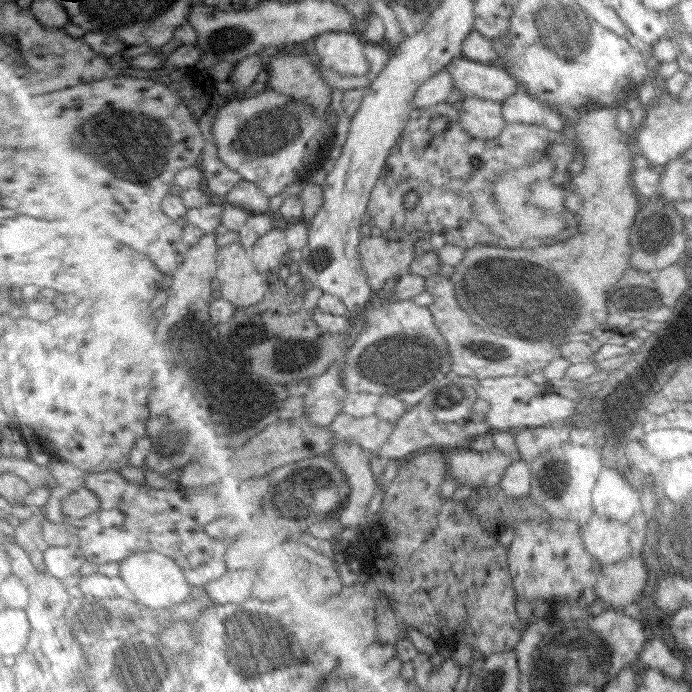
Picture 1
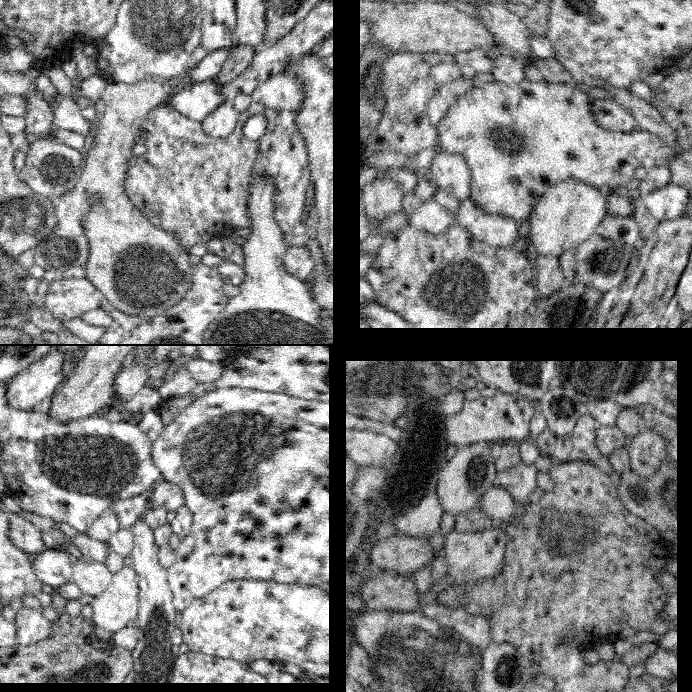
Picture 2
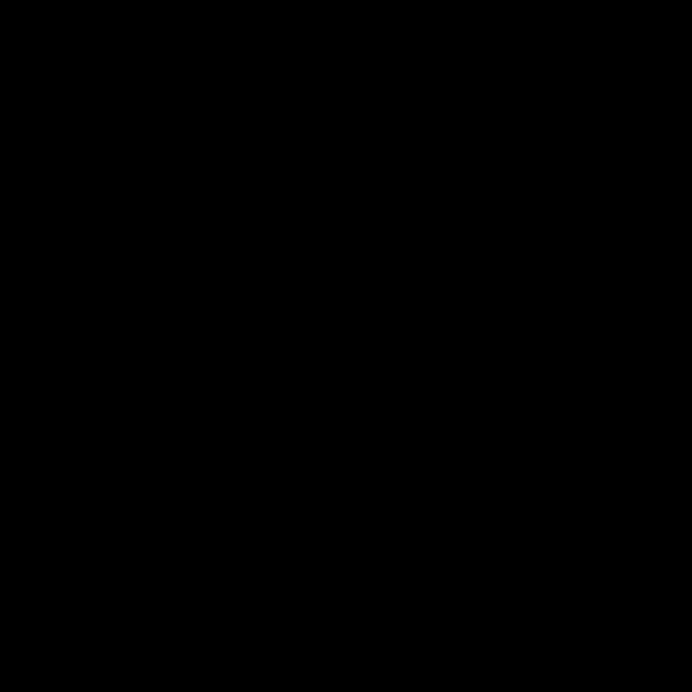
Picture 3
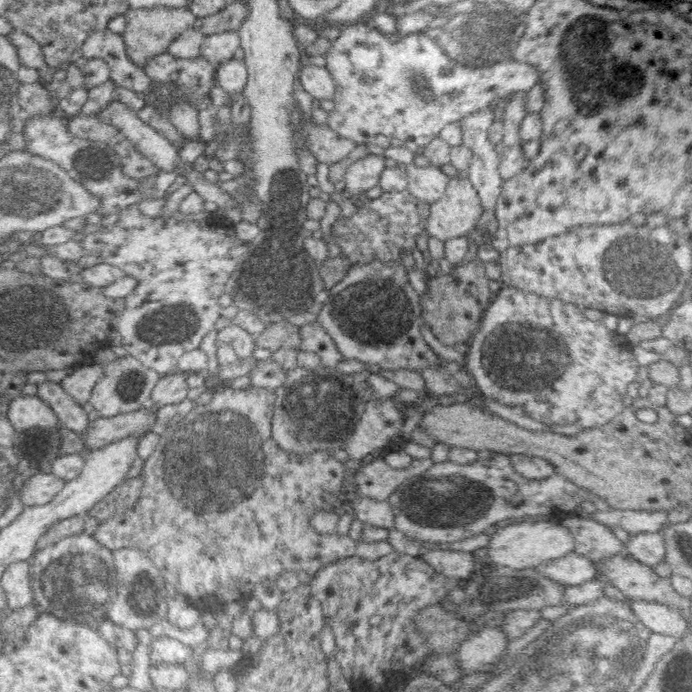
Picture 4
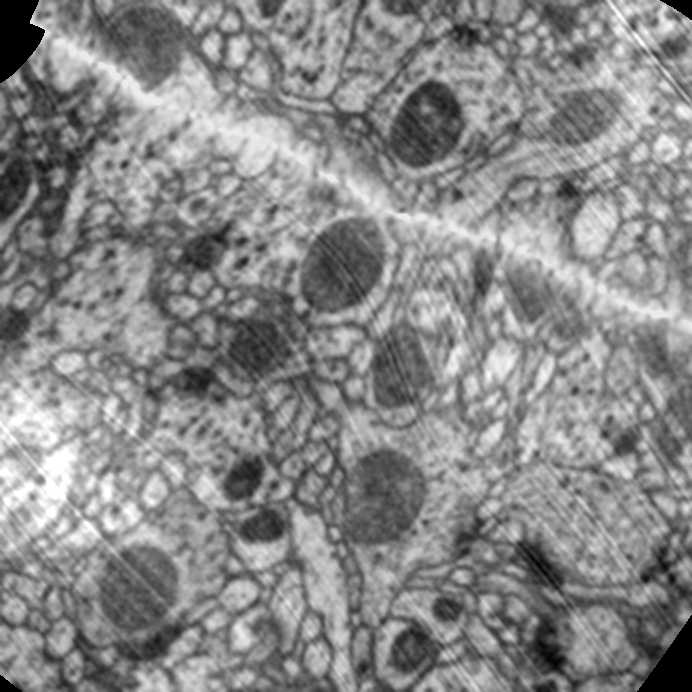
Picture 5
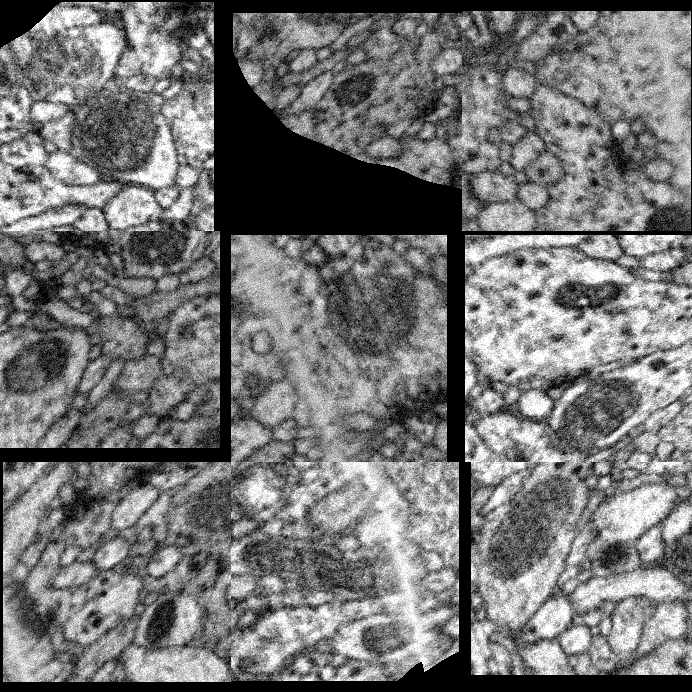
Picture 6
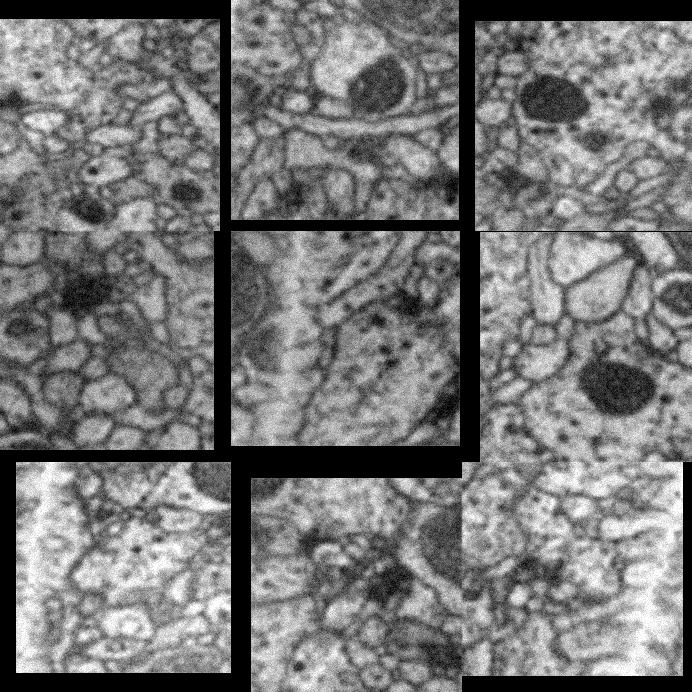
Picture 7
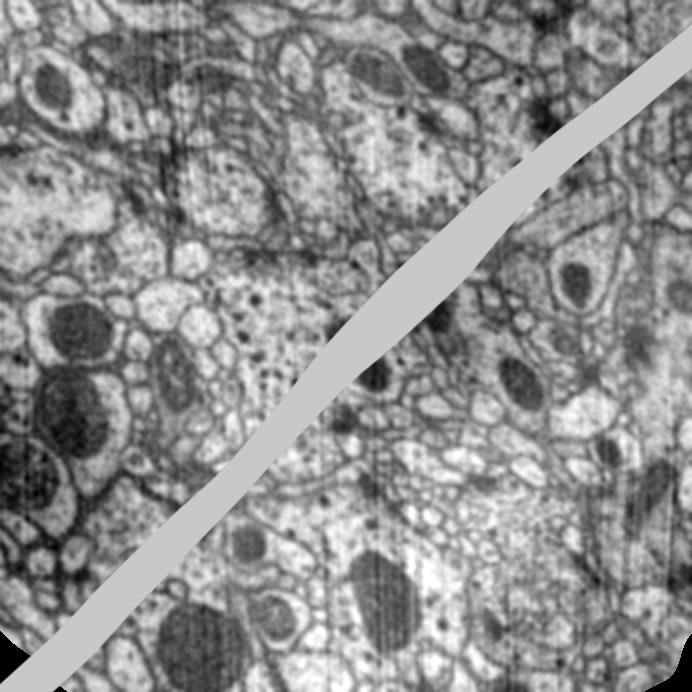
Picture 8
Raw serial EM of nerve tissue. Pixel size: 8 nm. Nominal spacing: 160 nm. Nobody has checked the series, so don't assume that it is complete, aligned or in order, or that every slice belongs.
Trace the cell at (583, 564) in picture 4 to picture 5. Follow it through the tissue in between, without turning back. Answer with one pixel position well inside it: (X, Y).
(631, 235)

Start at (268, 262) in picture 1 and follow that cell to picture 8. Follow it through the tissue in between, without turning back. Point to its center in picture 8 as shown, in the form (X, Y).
(199, 325)

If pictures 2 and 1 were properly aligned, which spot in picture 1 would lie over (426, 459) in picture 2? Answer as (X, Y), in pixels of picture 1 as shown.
(616, 440)

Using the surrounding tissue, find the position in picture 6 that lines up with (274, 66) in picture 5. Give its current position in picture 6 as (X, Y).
(682, 280)

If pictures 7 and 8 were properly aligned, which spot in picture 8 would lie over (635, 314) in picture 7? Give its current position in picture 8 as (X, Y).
(318, 629)

